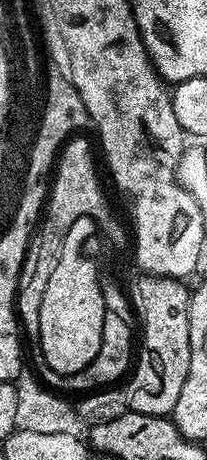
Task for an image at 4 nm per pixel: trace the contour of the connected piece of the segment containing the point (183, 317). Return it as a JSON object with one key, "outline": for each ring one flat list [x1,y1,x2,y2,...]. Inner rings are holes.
{"outline":[[162,277,144,278,143,288,139,291,139,299,134,304,133,311,137,323,143,326,143,344,137,347,137,362,133,374,126,380,127,404,126,410,145,413,146,415,170,416,177,405,177,397,181,397,181,385,185,385,185,377,189,373,189,305,191,291,188,284,181,279,164,279]]}

